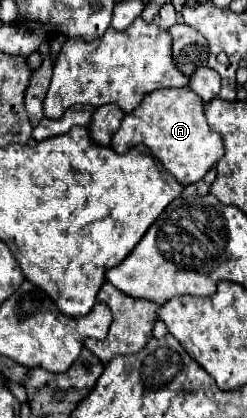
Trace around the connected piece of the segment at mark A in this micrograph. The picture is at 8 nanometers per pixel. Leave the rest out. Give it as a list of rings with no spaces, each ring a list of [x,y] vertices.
[[[191,88],[155,90],[143,98],[139,108],[125,114],[121,128],[113,134],[111,148],[125,154],[131,144],[145,144],[181,186],[199,182],[225,154],[221,136],[205,122],[203,102]]]

